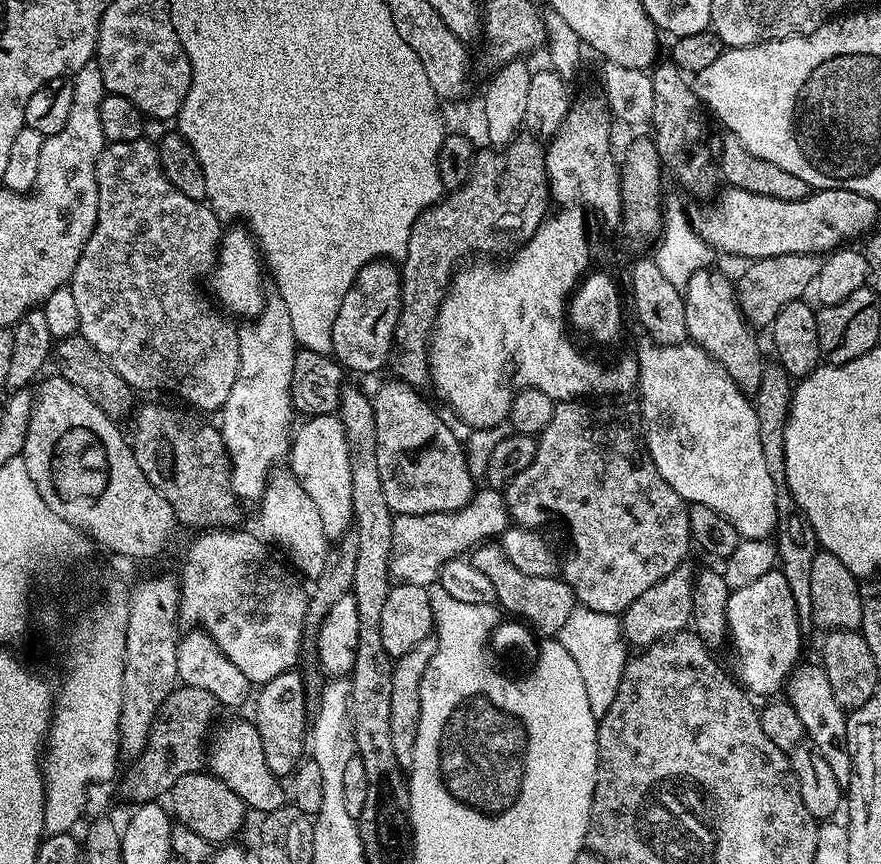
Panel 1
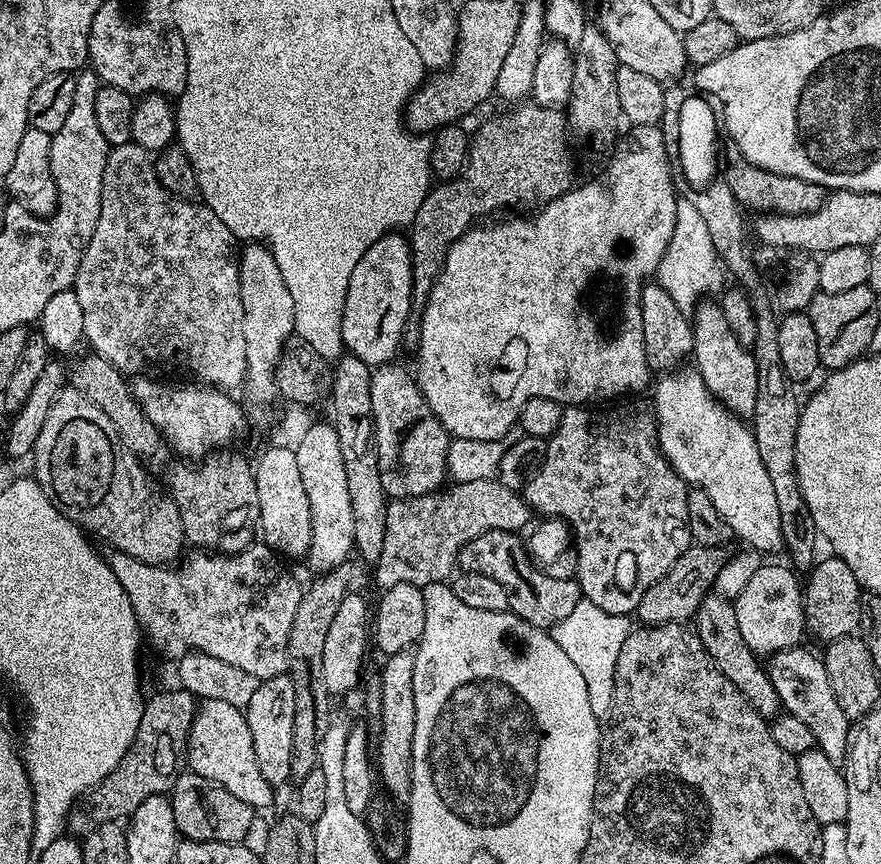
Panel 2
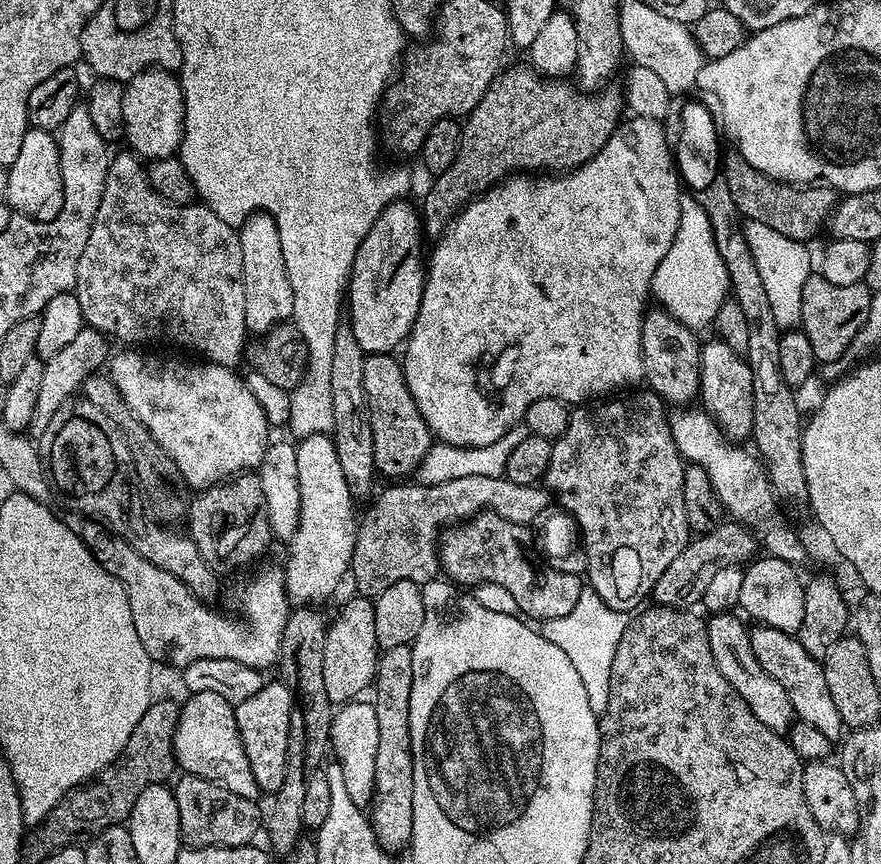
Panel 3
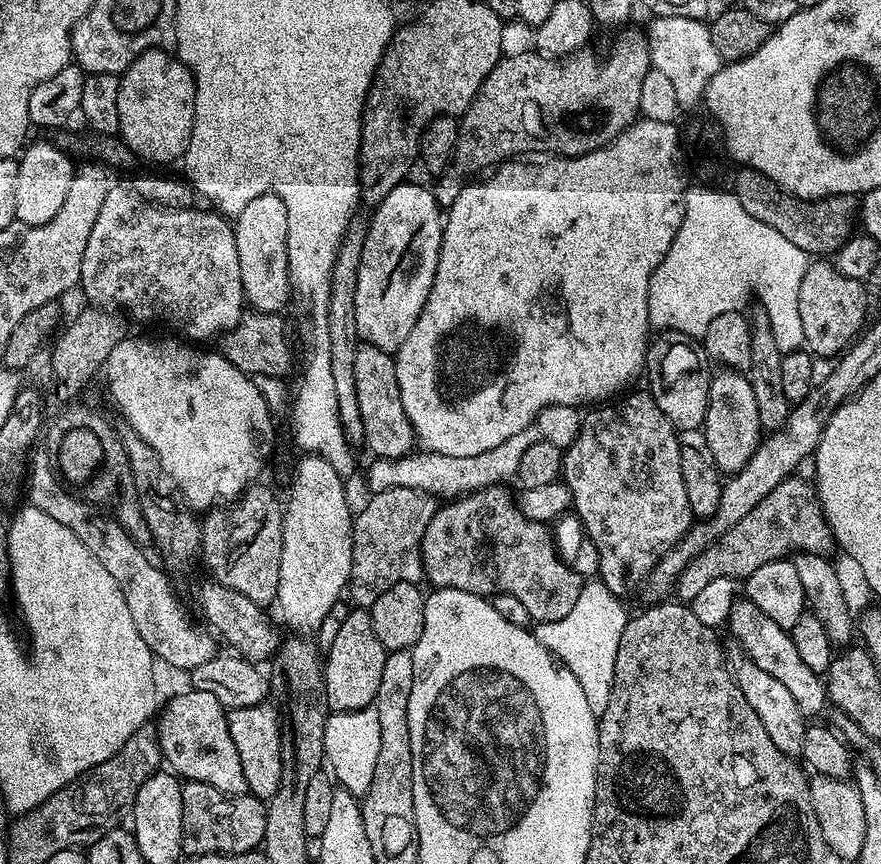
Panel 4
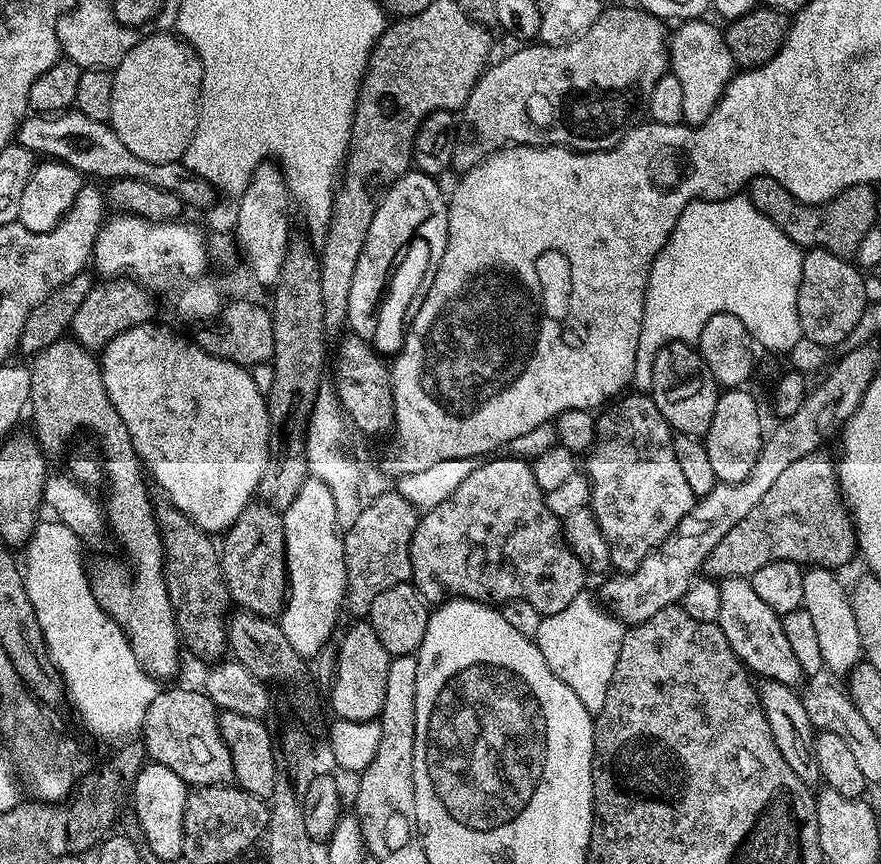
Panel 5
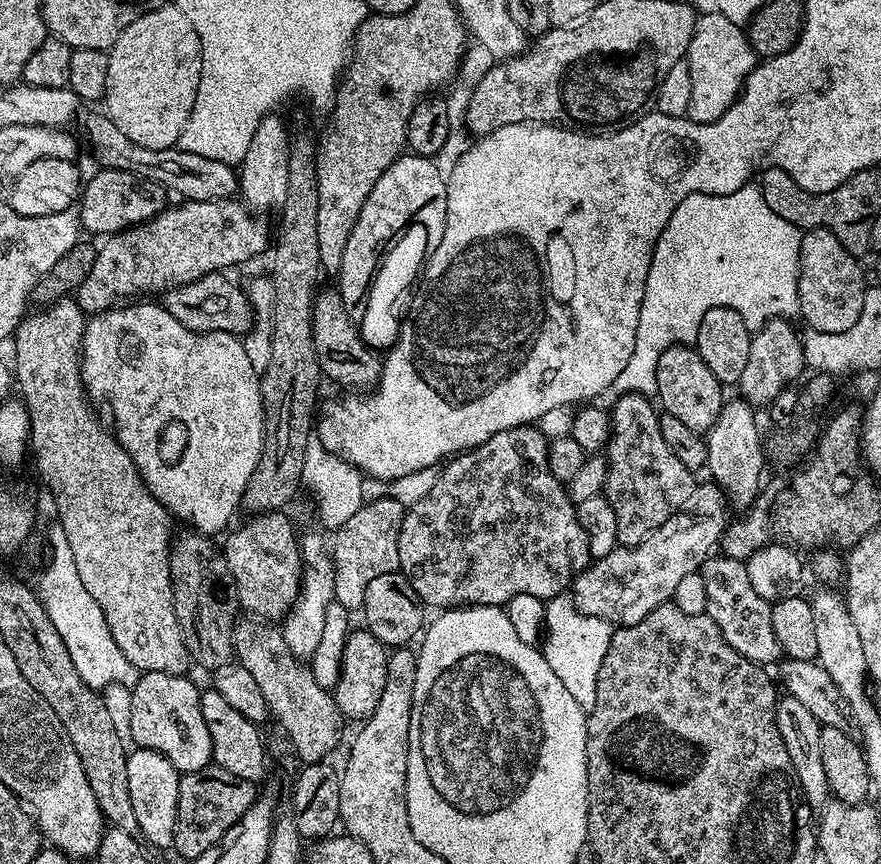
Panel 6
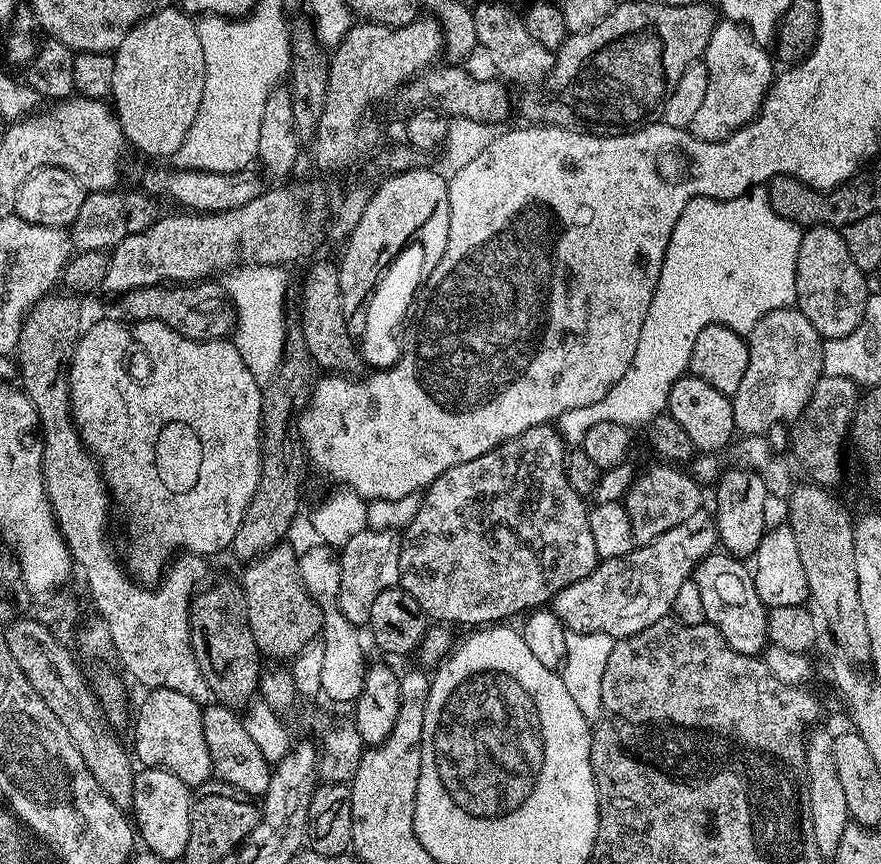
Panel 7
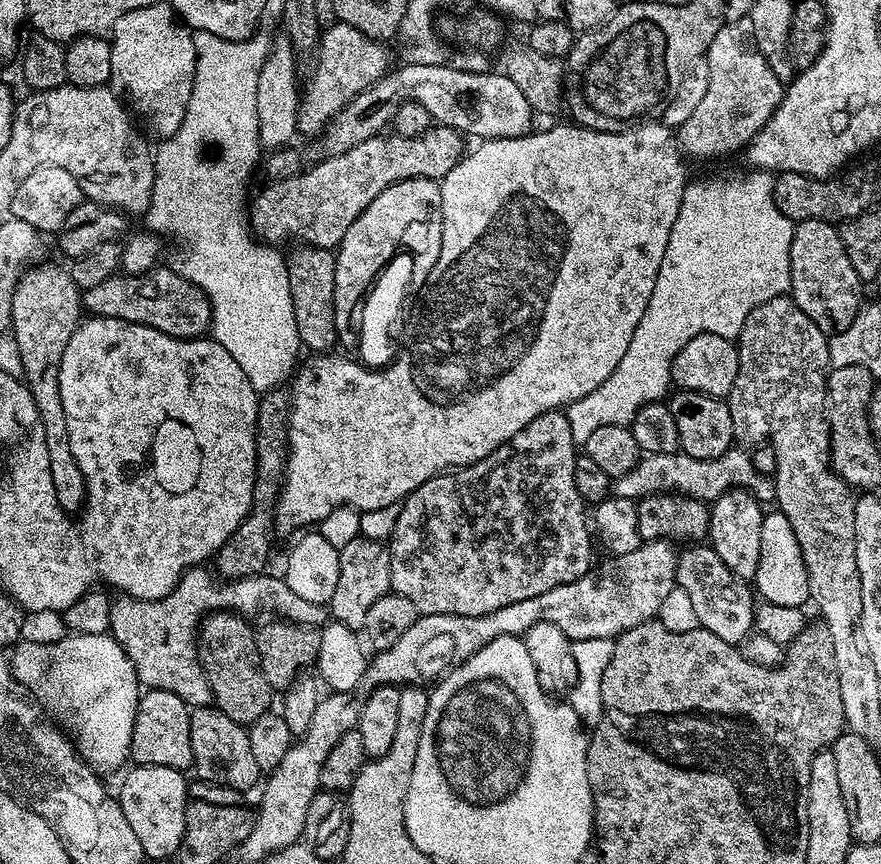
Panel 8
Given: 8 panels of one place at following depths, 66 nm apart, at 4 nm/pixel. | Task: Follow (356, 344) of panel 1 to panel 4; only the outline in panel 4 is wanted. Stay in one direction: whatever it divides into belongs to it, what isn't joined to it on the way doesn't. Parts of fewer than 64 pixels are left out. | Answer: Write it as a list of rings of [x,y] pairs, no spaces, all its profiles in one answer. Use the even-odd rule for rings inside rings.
[[[405,182],[394,186],[381,204],[375,205],[373,216],[368,220],[368,233],[362,246],[360,265],[358,266],[358,286],[354,290],[354,322],[358,326],[361,341],[373,344],[384,352],[395,353],[406,334],[414,330],[414,322],[424,309],[430,286],[438,266],[440,243],[444,237],[445,213],[436,201],[435,191],[431,187]]]

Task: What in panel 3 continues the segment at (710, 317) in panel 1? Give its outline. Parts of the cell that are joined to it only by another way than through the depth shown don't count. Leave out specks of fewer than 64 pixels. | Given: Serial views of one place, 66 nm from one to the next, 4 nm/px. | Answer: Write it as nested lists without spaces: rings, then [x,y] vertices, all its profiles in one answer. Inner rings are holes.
[[[712,338],[700,350],[700,394],[703,411],[711,416],[720,431],[733,442],[747,441],[752,435],[754,426],[754,378],[750,374],[750,366],[743,355],[730,346],[726,346],[719,338]]]

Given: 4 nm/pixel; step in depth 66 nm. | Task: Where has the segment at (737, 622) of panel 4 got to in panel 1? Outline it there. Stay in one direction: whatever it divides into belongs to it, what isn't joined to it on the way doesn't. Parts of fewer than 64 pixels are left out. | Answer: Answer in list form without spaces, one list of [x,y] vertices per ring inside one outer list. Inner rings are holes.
[[[797,663],[788,673],[786,681],[786,699],[794,706],[798,718],[802,718],[802,726],[807,739],[813,748],[826,758],[834,778],[838,778],[841,786],[852,783],[854,769],[852,767],[853,749],[850,747],[850,720],[846,709],[834,702],[834,690],[830,690],[830,682],[826,678],[823,667],[819,663]]]

